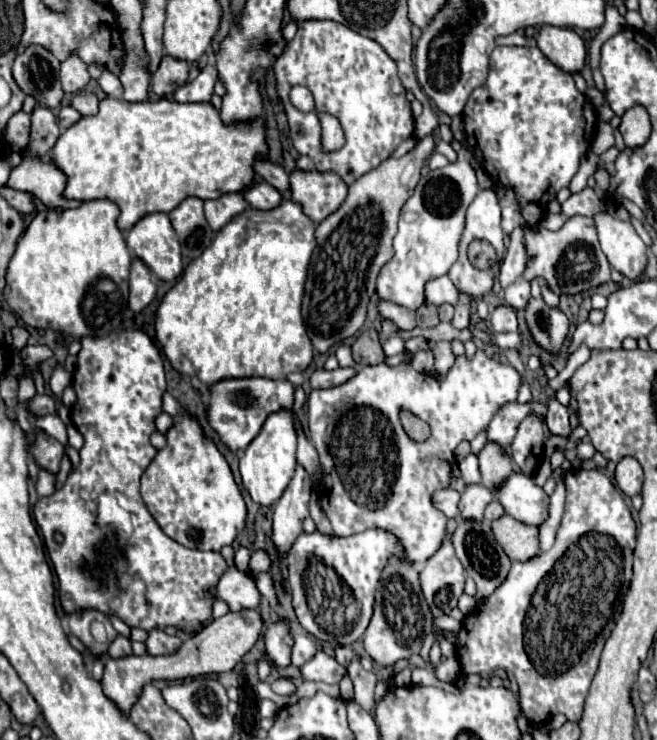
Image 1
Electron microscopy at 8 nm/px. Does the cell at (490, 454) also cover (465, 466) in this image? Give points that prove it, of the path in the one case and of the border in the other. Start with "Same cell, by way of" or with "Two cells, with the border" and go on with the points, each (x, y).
Two cells, with the border (477, 455), (479, 460), (480, 474), (482, 477), (481, 484)

